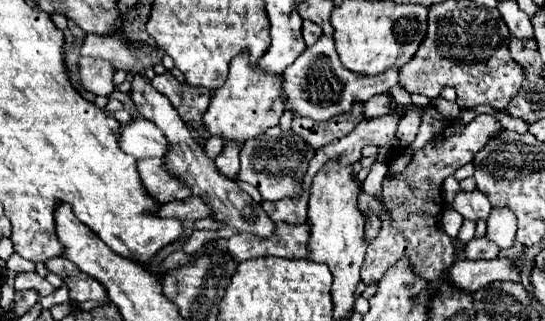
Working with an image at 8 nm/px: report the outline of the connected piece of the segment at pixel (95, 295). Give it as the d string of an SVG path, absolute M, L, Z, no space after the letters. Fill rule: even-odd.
M49 259L47 263L47 269L55 275L59 275L69 293L71 293L71 299L73 301L99 301L99 303L107 303L107 293L103 291L103 285L97 281L97 279L91 279L89 275L83 275L83 271L79 271L69 259Z

